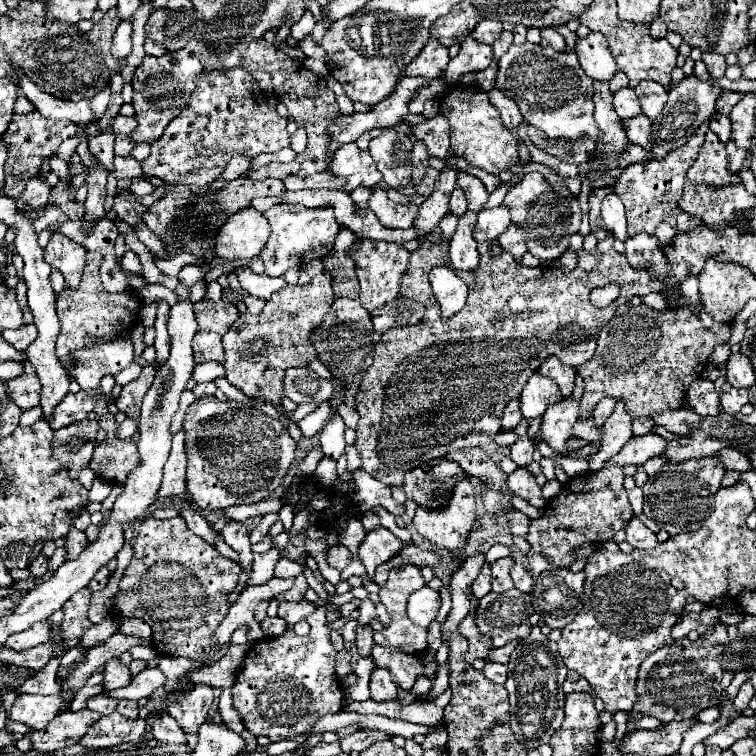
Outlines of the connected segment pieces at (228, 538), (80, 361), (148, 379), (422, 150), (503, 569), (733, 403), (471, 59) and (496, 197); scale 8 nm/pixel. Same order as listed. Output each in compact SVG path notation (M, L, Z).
M228 522L222 530L220 530L224 542L238 552L240 556L240 566L248 568L252 566L252 550L250 550L250 540L248 540L248 528L242 522Z
M118 338L114 340L112 344L102 344L102 346L96 346L96 348L86 348L82 352L78 352L78 356L74 358L74 364L76 368L72 370L72 376L78 380L78 384L84 388L84 390L92 390L96 392L98 386L100 386L100 380L104 376L116 376L120 370L124 370L130 362L134 360L134 348L132 348L132 342L128 338Z
M146 366L136 380L128 382L128 384L122 388L122 392L120 392L118 400L116 400L118 410L122 410L126 416L134 416L137 425L142 398L144 398L144 394L148 392L148 388L150 388L154 380L155 373L156 371L152 366Z
M416 140L412 150L412 182L414 184L422 180L426 168L428 168L428 148L422 140Z
M512 556L502 558L498 562L492 564L492 592L502 594L510 588L514 588L512 580L510 580L510 568L516 564L516 560Z
M732 388L730 392L720 396L720 402L722 402L722 410L726 414L736 414L736 412L740 412L740 408L744 404L750 402L750 392L748 392L748 388L740 388L740 390Z
M466 36L460 44L458 56L452 58L446 68L446 82L456 84L460 74L466 74L470 70L484 70L490 62L492 62L492 46L478 44L478 40Z
M510 185L501 186L493 193L489 195L489 198L485 205L483 206L482 210L490 209L502 204L504 197L506 196L508 190L511 188Z

